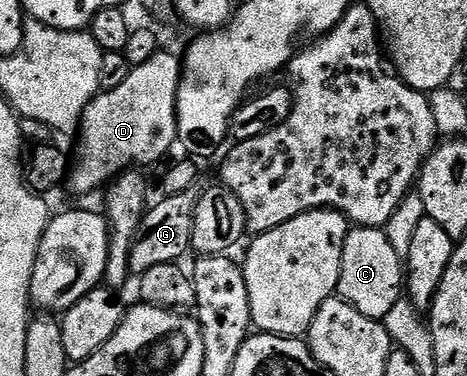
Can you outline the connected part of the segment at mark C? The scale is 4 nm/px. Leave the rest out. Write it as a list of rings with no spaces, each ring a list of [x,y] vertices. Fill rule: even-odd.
[[[356,226],[349,229],[342,248],[339,297],[349,302],[362,316],[382,320],[406,294],[406,266],[394,250],[383,229]]]

